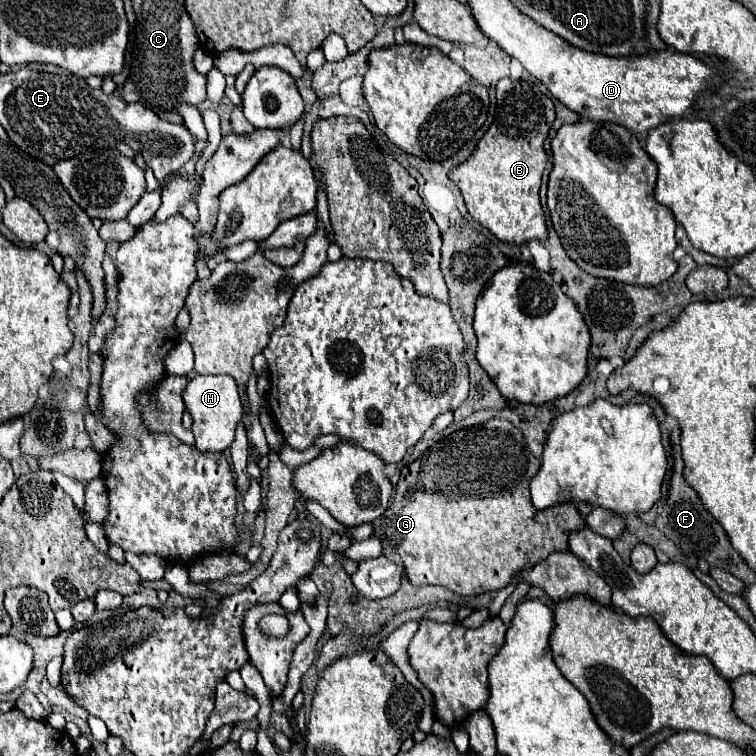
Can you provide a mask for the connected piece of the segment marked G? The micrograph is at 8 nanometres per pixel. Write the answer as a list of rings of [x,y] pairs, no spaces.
[[[492,418],[484,424],[452,432],[402,468],[386,514],[374,520],[374,536],[382,542],[382,548],[390,558],[400,558],[412,584],[444,586],[458,596],[484,594],[502,590],[518,570],[534,568],[552,552],[570,550],[568,536],[570,532],[576,532],[580,524],[584,528],[584,518],[576,504],[568,502],[548,510],[536,510],[532,506],[528,482],[540,470],[540,460],[532,456],[528,446],[512,444],[526,444],[522,432],[508,420]]]

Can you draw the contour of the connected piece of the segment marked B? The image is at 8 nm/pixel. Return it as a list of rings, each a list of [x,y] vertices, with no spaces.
[[[502,78],[496,86],[496,120],[478,142],[472,156],[454,168],[448,178],[464,196],[470,216],[486,226],[498,240],[526,244],[548,238],[540,206],[540,180],[548,164],[544,140],[554,124],[554,104],[542,82],[512,82]]]

